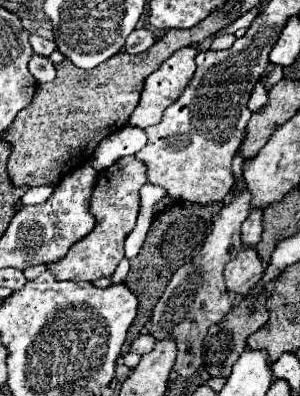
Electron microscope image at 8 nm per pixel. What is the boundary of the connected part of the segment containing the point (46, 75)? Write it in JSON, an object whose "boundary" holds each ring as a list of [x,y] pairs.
{"boundary":[[[33,54],[33,58],[29,60],[29,72],[37,82],[51,82],[55,78],[55,64],[47,56]]]}

